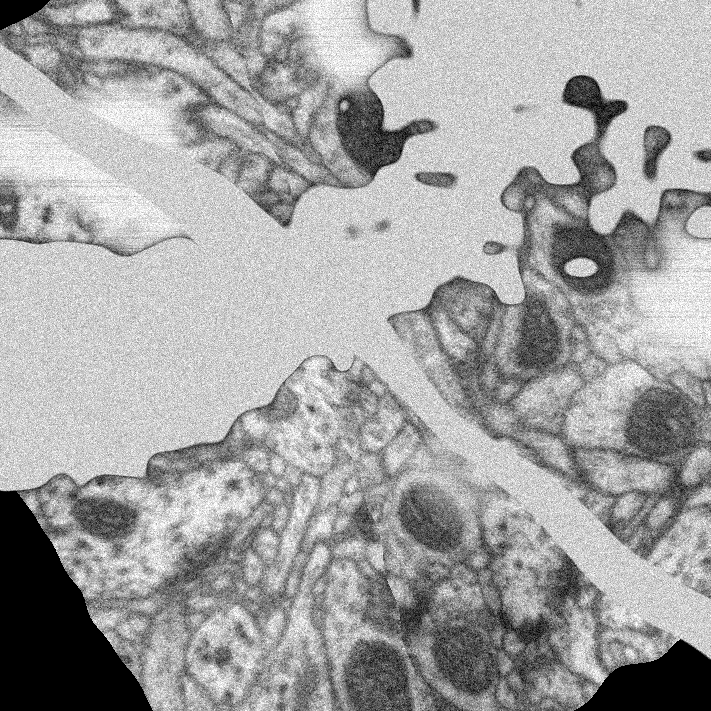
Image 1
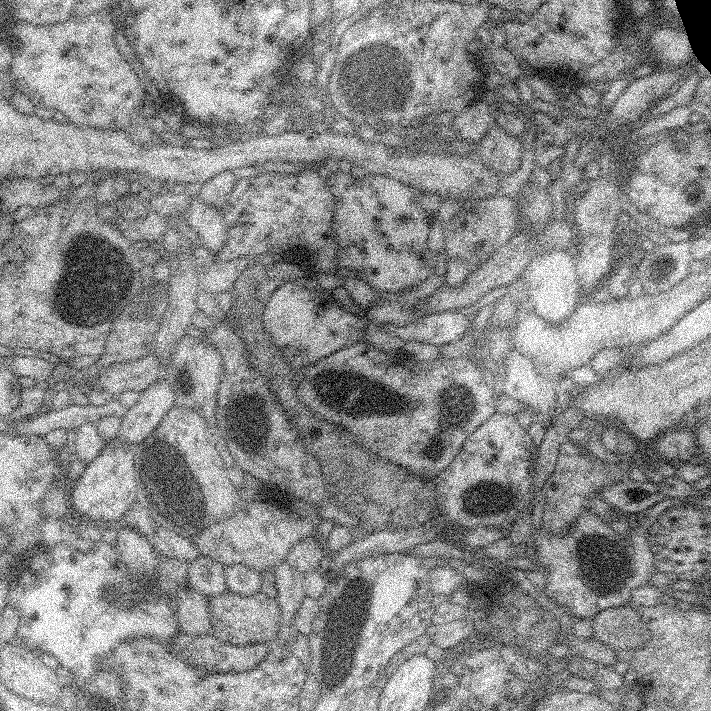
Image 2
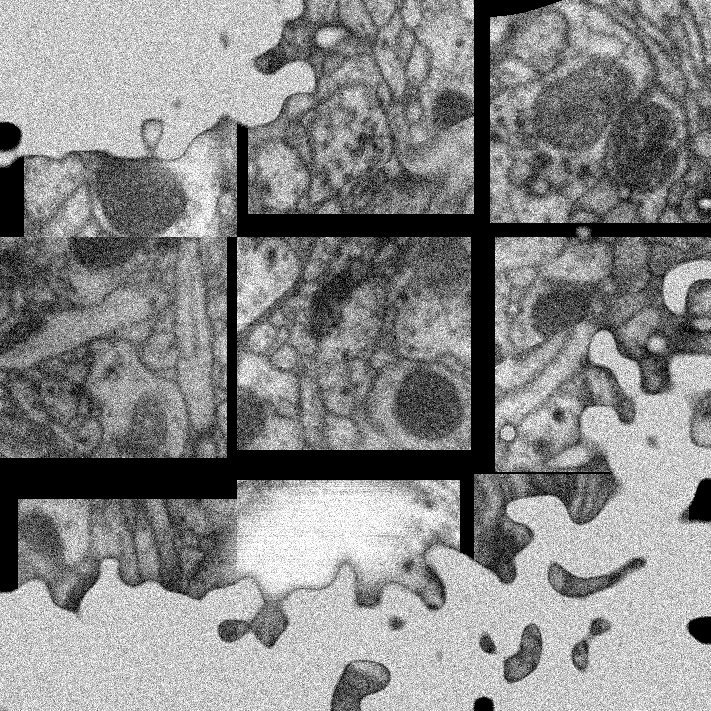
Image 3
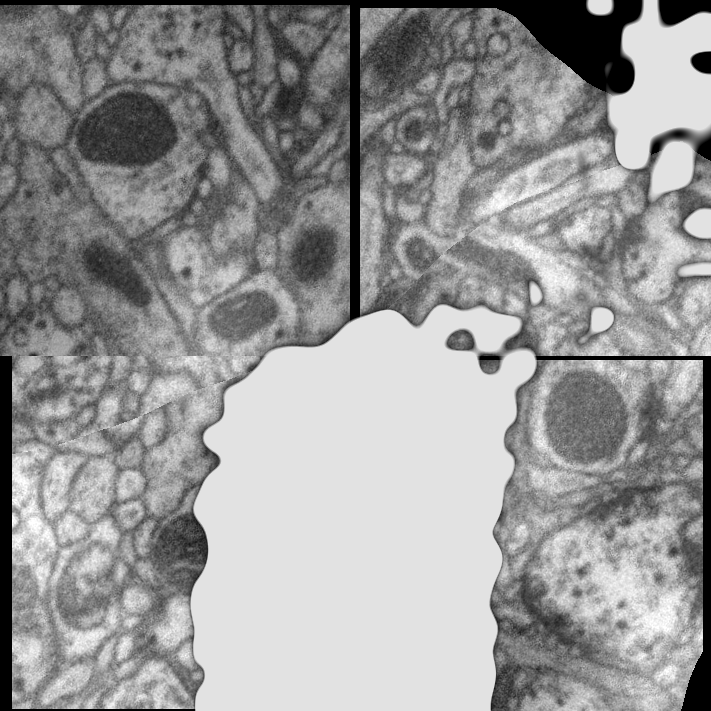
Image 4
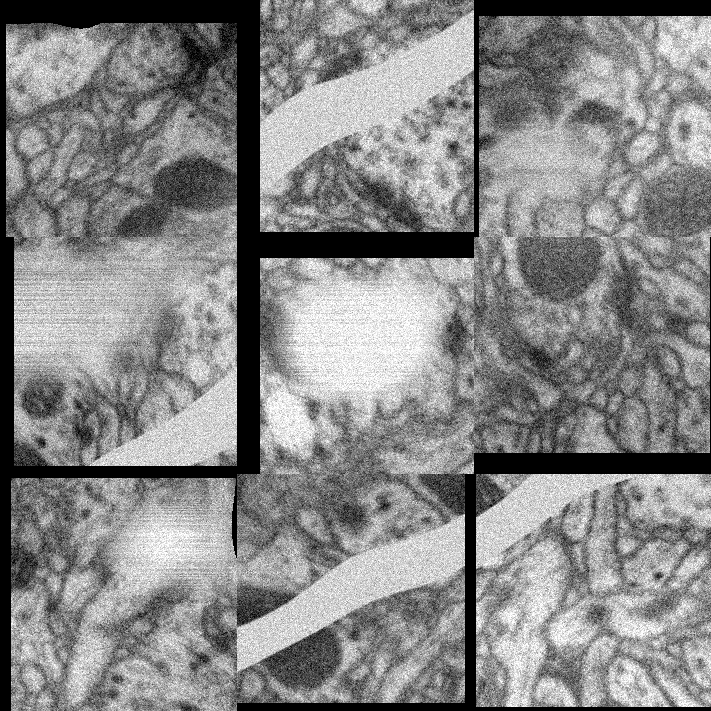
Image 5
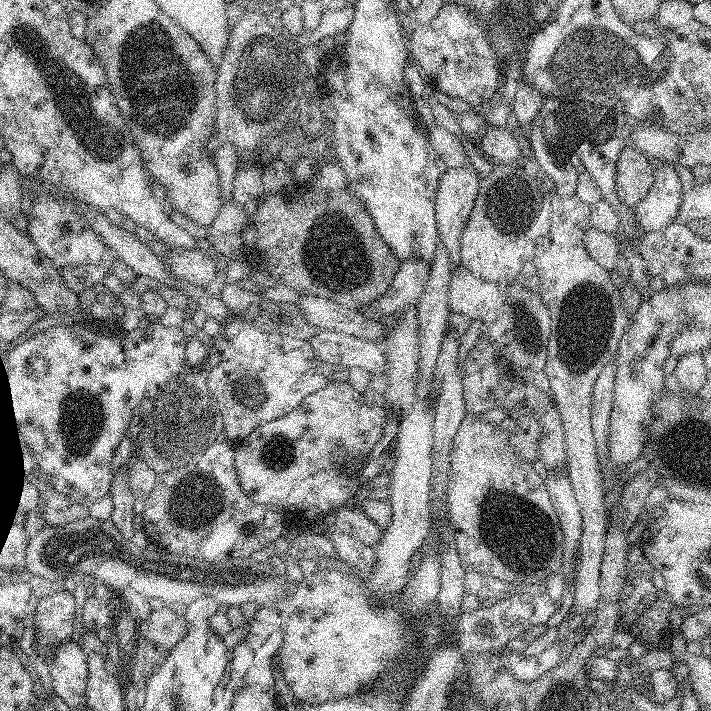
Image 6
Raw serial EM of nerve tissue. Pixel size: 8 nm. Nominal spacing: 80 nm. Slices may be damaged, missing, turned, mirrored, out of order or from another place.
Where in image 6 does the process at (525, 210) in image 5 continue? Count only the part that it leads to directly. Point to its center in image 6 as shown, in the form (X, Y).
(658, 209)

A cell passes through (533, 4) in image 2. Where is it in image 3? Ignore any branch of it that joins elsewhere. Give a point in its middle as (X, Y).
(160, 352)

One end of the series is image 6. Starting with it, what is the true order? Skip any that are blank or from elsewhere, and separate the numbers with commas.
6, 1, 3, 4, 5, 2

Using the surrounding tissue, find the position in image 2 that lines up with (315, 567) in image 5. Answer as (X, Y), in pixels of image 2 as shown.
(542, 531)

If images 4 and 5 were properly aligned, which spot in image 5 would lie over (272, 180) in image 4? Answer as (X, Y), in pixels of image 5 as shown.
(440, 646)

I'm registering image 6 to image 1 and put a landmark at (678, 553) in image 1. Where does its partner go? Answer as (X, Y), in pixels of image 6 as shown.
(451, 59)

